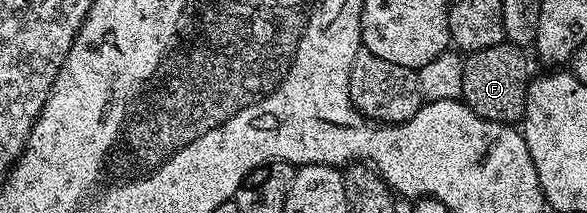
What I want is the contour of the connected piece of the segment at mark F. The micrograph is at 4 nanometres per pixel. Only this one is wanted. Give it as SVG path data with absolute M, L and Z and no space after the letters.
M506 41L497 45L489 45L489 49L477 49L470 52L463 60L463 72L461 73L462 102L466 103L469 109L473 109L473 113L477 113L477 117L485 117L489 121L497 121L498 123L522 124L529 82L527 54L528 52L524 48L518 47L516 43Z

